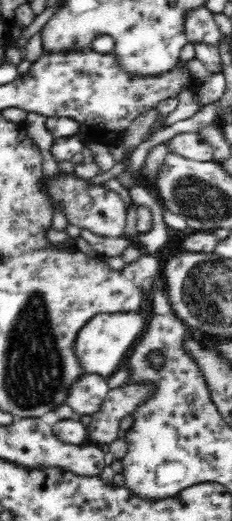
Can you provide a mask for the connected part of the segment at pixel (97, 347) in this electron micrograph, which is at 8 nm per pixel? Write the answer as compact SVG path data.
M136 311L99 313L96 314L85 326L81 327L75 338L75 350L80 367L86 373L96 373L110 378L117 373L127 358L133 352L136 341L145 332L149 324L151 312Z

